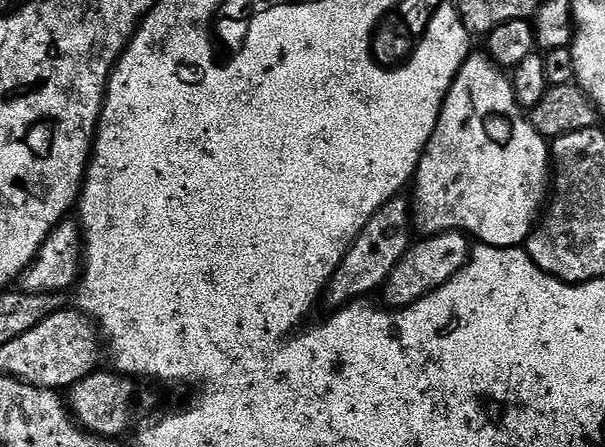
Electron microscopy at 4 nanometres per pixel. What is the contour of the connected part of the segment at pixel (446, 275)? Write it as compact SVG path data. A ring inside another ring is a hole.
M458 230L423 236L420 239L420 242L419 239L412 241L405 256L401 256L401 260L393 268L393 272L389 272L381 287L381 295L388 302L384 303L392 311L403 310L425 296L434 294L437 288L453 280L453 276L457 276L457 272L461 272L461 268L465 268L473 257L472 239Z

